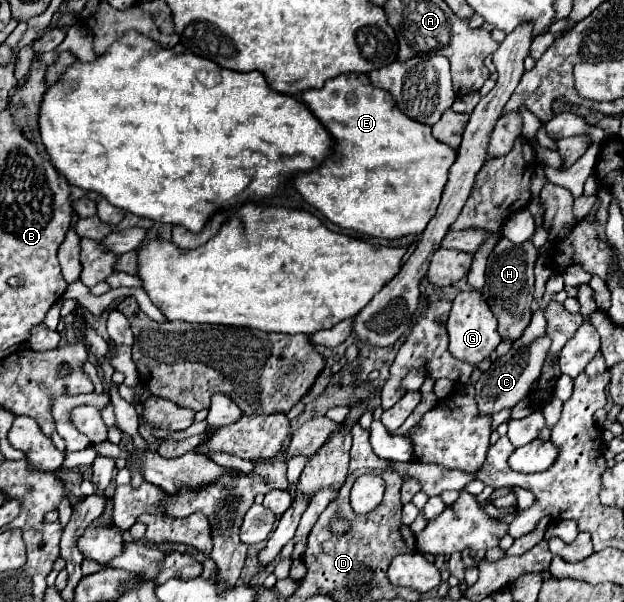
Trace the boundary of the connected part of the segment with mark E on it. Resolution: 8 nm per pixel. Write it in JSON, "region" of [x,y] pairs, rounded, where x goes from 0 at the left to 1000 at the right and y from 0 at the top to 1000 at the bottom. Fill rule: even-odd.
{"region":[[[554,121],[554,125],[545,125],[545,128],[535,128],[529,131],[516,148],[494,148],[481,158],[481,164],[497,178],[497,184],[516,201],[516,208],[532,221],[535,234],[538,234],[538,264],[529,264],[522,267],[516,277],[497,284],[497,287],[484,287],[484,291],[474,291],[471,294],[471,311],[481,317],[481,324],[497,337],[503,341],[506,347],[513,347],[532,370],[551,377],[551,380],[567,380],[567,384],[577,384],[577,387],[587,387],[587,390],[596,390],[596,394],[609,394],[609,397],[641,397],[641,394],[651,394],[651,390],[676,390],[683,374],[689,370],[689,364],[699,357],[699,347],[705,341],[705,327],[708,327],[708,317],[715,311],[715,301],[718,301],[718,281],[721,274],[731,267],[731,251],[705,234],[699,234],[689,221],[689,208],[679,208],[679,204],[670,204],[657,194],[651,194],[631,171],[631,161],[615,151],[615,148],[606,148],[596,141],[596,135],[590,131],[587,121]]]}

